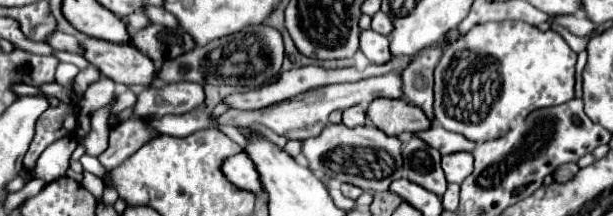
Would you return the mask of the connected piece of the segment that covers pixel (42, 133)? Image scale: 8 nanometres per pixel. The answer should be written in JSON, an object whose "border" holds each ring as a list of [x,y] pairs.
{"border":[[[66,102],[50,106],[37,120],[30,152],[24,156],[24,168],[30,172],[48,144],[64,136],[72,136],[74,130],[76,130],[76,106]]]}

